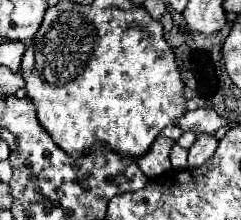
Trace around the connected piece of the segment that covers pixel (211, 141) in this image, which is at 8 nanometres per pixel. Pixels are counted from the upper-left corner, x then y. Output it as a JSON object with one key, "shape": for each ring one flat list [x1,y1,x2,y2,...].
{"shape":[[197,135,195,145,189,149,189,167,201,167,207,159,213,157,217,149,217,139,207,137,207,135]]}

